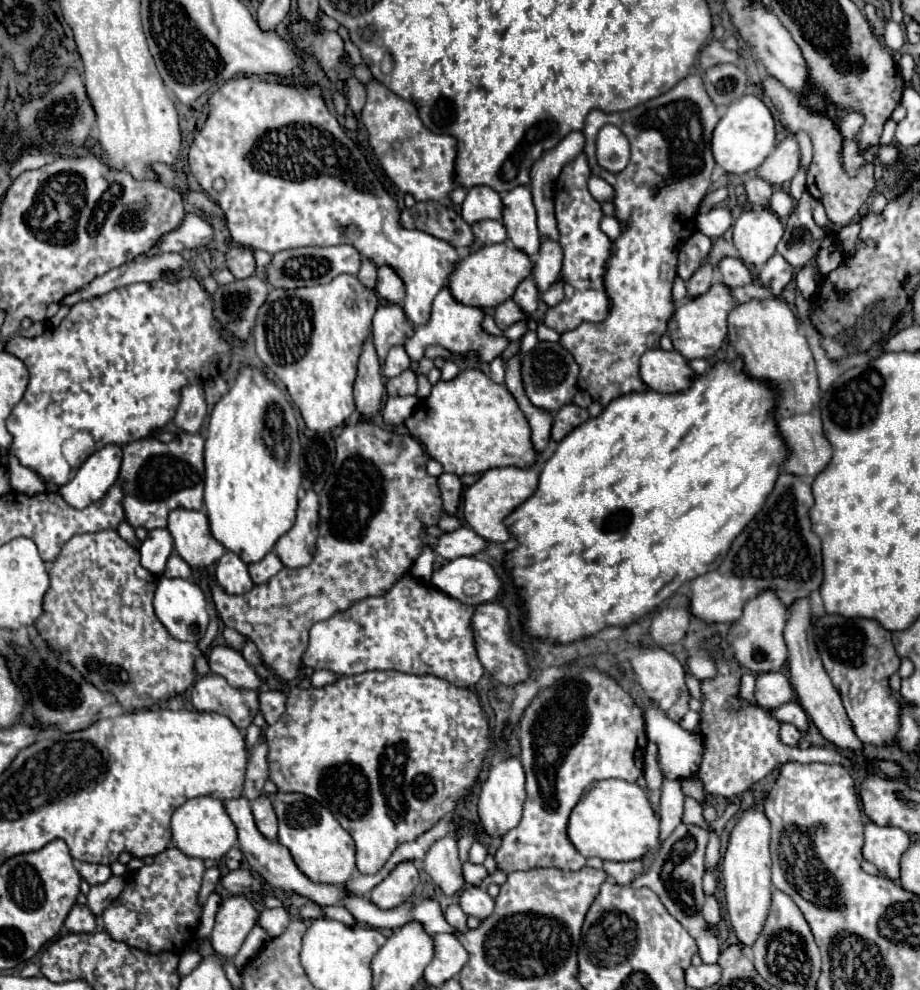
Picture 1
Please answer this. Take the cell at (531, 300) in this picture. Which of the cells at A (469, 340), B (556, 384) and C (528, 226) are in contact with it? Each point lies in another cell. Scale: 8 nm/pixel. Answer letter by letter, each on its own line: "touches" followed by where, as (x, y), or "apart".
A: apart
B: apart
C: apart

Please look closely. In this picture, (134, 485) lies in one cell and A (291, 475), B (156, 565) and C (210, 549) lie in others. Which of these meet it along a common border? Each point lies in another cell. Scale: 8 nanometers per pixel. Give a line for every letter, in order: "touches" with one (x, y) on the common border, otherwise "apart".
A: touches (204, 472)
B: touches (157, 528)
C: touches (183, 508)

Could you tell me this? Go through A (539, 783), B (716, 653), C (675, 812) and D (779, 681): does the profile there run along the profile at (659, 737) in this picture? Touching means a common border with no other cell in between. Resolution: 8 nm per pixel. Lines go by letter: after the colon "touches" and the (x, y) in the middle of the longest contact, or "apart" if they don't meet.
A: touches (644, 725)
B: touches (703, 750)
C: touches (672, 778)
D: apart

